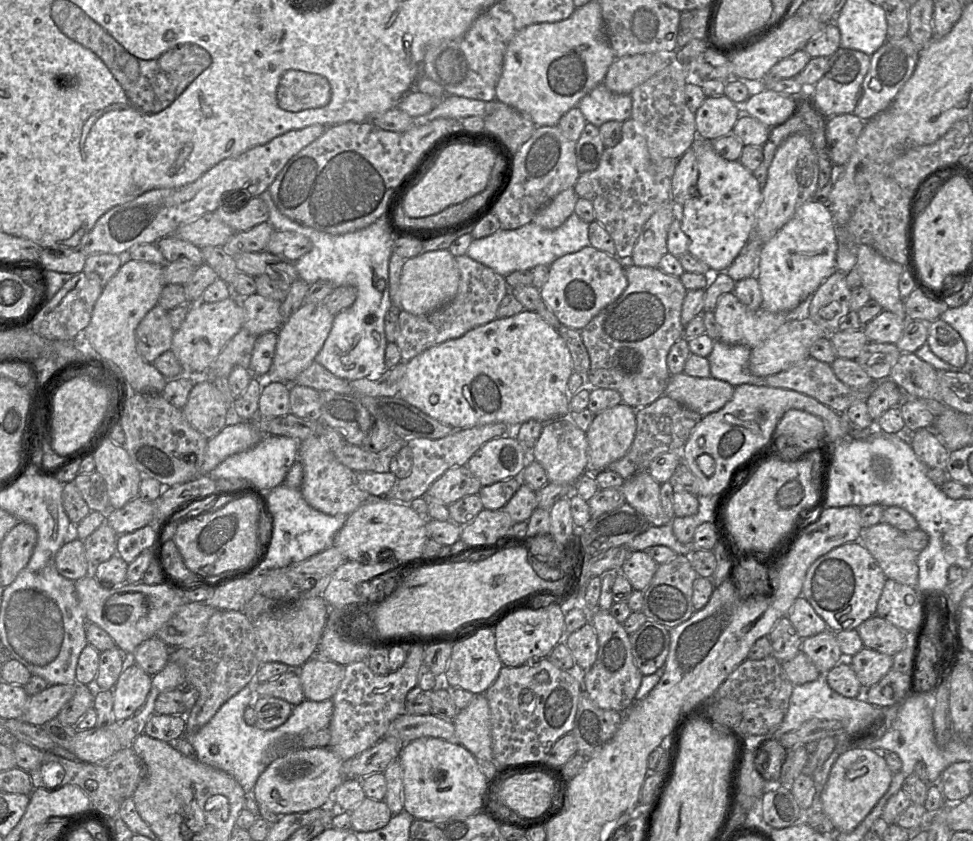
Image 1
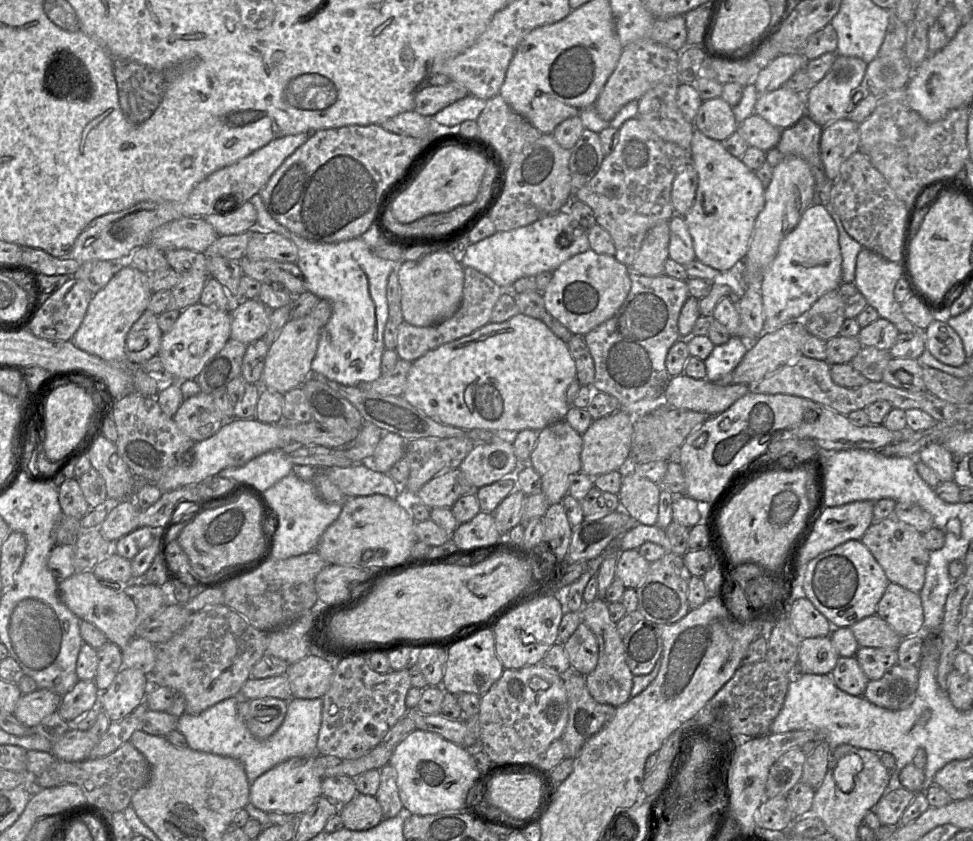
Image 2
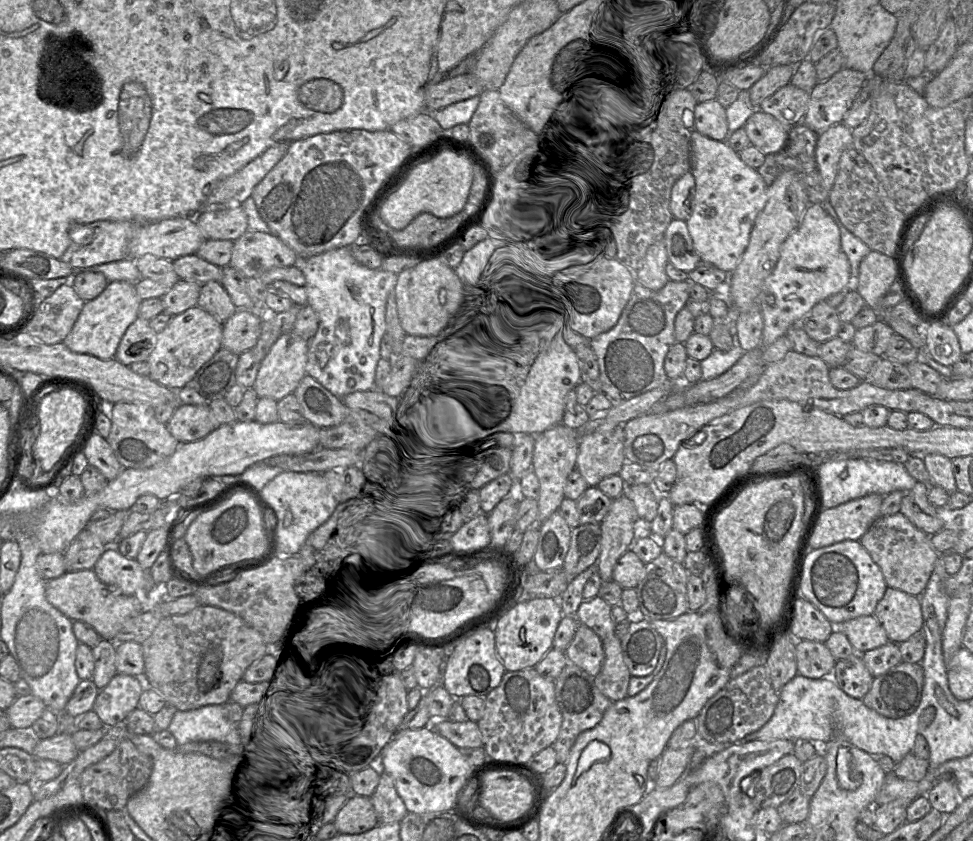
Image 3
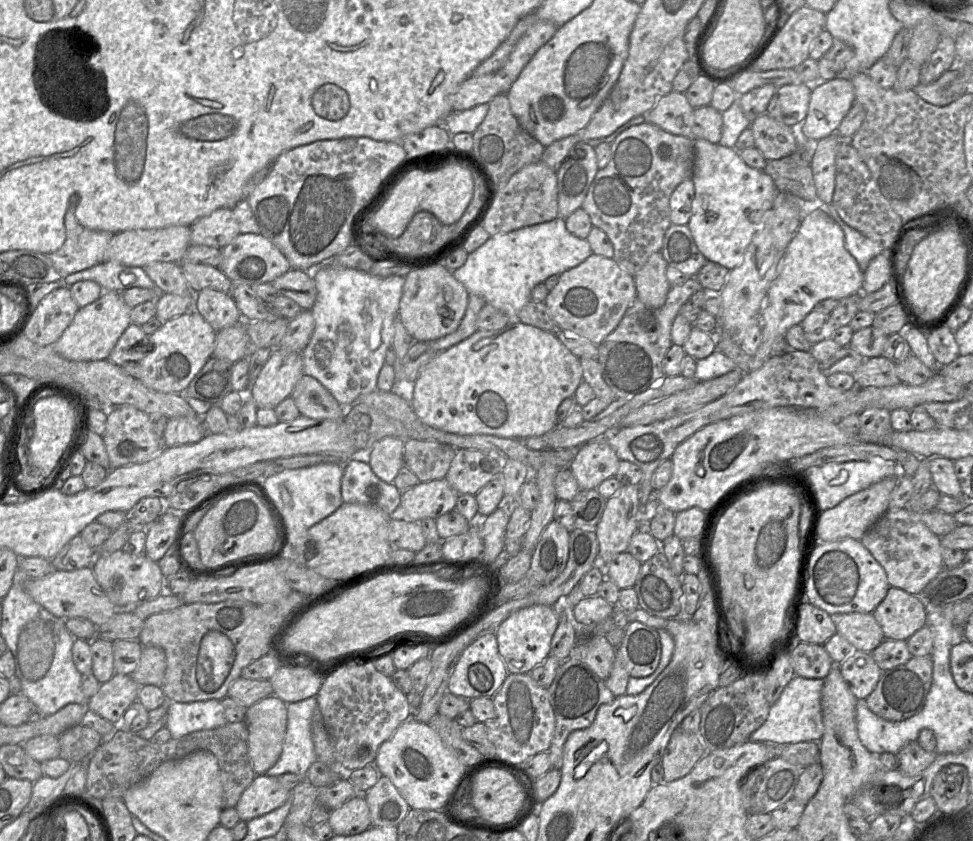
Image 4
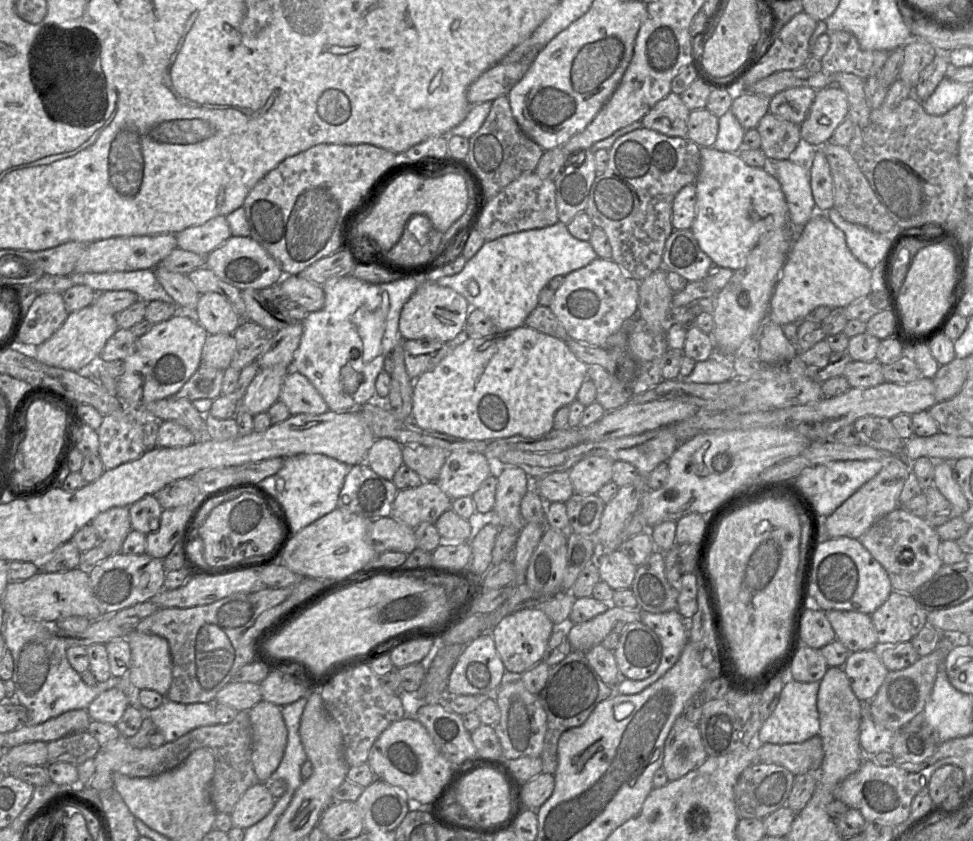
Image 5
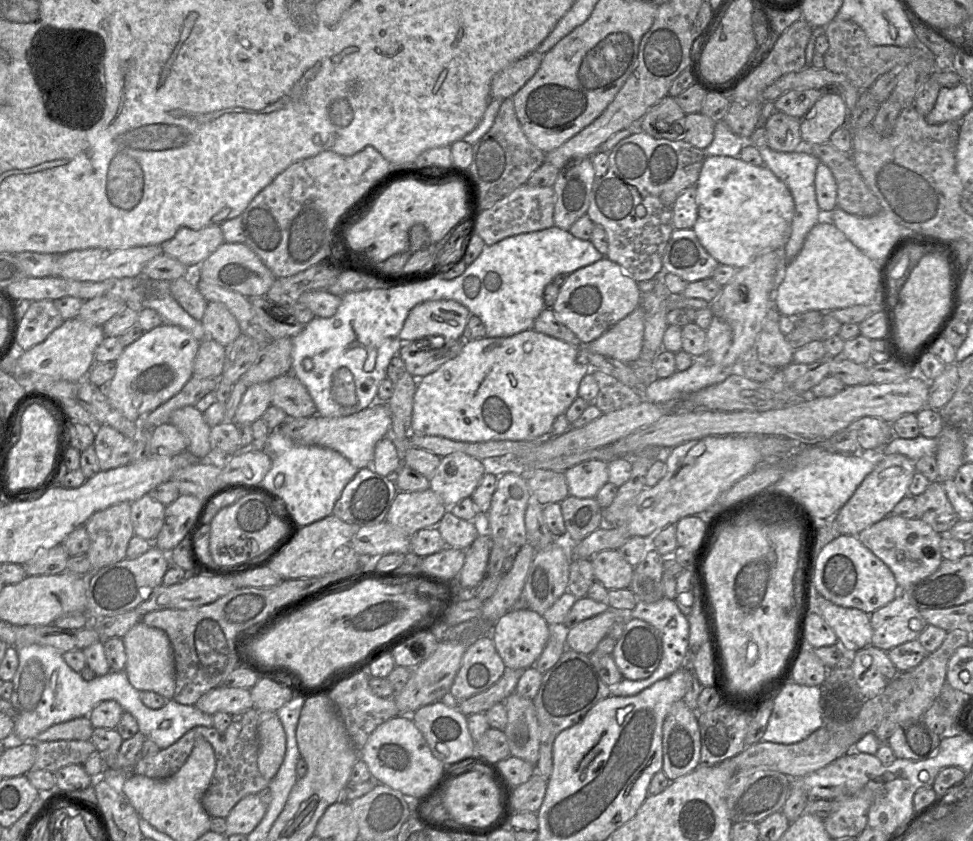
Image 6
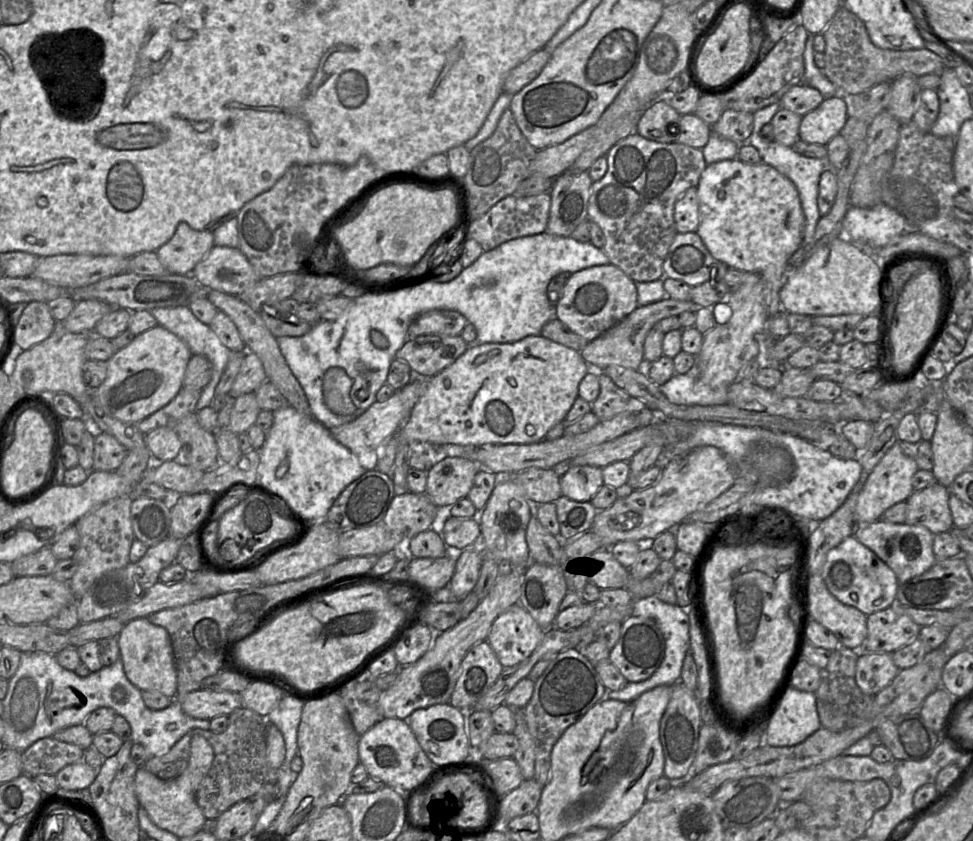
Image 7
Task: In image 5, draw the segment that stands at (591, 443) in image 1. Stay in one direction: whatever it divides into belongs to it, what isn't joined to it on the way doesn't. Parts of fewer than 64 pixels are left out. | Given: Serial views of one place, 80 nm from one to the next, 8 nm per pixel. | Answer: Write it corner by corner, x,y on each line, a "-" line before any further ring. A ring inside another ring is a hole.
589,456
569,469
574,493
597,494
602,486
612,480
615,461
602,456

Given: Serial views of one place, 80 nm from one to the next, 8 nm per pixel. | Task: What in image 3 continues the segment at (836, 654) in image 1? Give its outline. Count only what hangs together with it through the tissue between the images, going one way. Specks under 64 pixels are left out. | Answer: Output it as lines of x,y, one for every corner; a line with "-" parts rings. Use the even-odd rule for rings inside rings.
799,640
796,642
798,674
808,678
832,677
836,659
823,642

